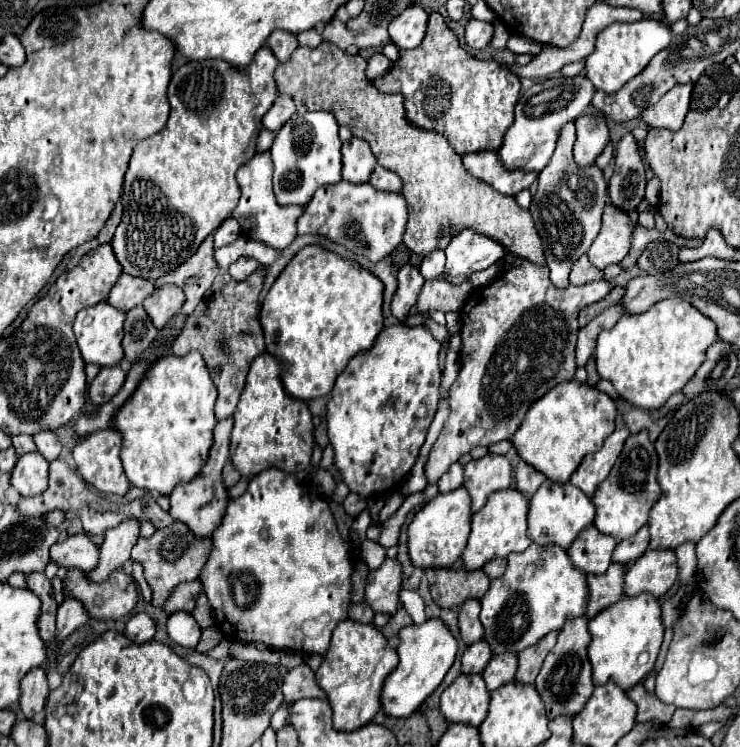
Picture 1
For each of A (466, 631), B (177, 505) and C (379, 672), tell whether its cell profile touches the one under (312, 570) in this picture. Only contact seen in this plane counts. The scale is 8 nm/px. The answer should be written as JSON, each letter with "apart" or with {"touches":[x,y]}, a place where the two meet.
{"A":"apart","B":{"touches":[221,518]},"C":{"touches":[331,636]}}

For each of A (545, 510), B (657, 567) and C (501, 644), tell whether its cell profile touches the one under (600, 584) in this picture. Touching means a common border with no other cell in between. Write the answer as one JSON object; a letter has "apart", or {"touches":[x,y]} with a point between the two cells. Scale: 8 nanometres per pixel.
{"A":"apart","B":{"touches":[623,581]},"C":{"touches":[587,593]}}

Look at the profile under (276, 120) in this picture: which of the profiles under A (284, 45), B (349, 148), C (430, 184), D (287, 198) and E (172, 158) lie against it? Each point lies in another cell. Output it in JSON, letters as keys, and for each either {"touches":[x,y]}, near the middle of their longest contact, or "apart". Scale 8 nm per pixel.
{"A":"apart","B":"apart","C":{"touches":[292,99]},"D":{"touches":[285,121]},"E":{"touches":[268,110]}}

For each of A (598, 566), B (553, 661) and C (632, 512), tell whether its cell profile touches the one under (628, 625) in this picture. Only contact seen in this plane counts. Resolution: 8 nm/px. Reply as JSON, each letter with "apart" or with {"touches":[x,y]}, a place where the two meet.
{"A":"apart","B":{"touches":[587,653]},"C":"apart"}

